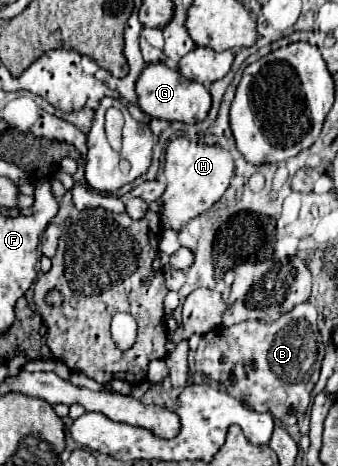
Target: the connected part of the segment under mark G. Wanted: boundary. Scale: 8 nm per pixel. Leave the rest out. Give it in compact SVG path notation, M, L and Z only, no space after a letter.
M157 61L149 63L141 77L137 79L137 97L139 97L139 107L157 119L167 119L167 121L183 121L183 123L197 123L203 121L211 109L211 93L207 87L203 87L197 81L187 81L181 77L177 69L171 69L167 63Z

